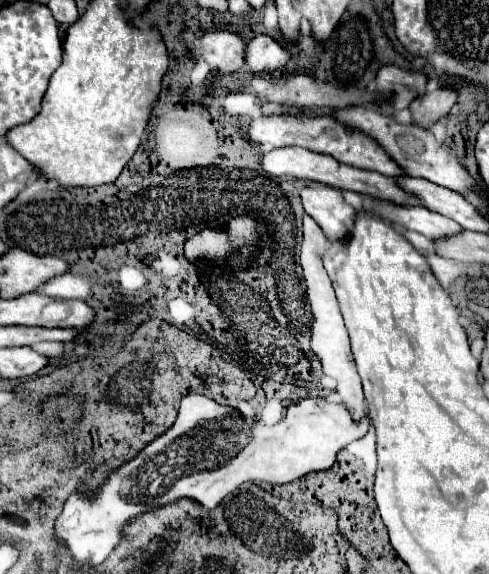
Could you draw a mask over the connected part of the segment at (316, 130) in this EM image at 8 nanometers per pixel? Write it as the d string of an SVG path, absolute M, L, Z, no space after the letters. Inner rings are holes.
M313 109L307 116L280 115L280 117L254 119L248 127L248 137L252 143L264 145L264 147L294 147L296 145L296 147L304 147L304 149L310 149L316 153L326 153L326 155L336 157L340 163L378 171L386 177L404 175L404 171L384 153L384 149L374 139L370 139L368 135L364 135L356 129L348 129L348 127L336 123L330 115L318 117Z

